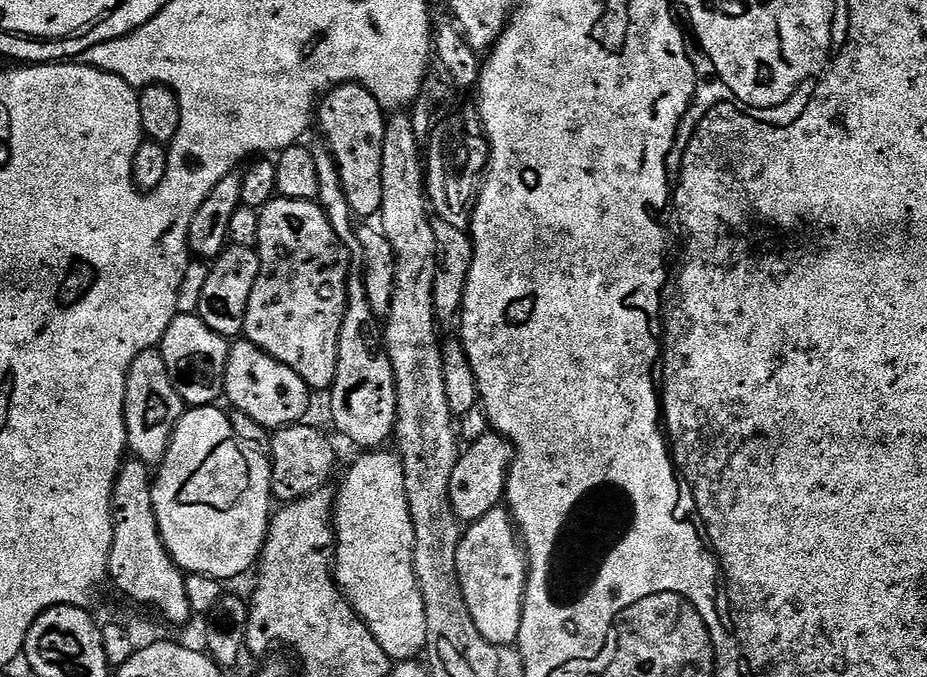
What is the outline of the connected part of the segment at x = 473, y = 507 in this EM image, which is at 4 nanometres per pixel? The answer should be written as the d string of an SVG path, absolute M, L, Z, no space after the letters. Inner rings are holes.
M495 434L473 440L467 447L460 453L454 474L450 474L450 506L464 526L490 514L490 510L501 507L513 454L512 445L504 437Z

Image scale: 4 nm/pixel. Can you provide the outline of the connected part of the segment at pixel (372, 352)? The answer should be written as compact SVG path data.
M349 258L347 308L339 331L338 366L329 389L330 412L337 430L362 450L376 450L393 437L397 416L397 392L393 367L383 348L380 322L366 294L365 258Z

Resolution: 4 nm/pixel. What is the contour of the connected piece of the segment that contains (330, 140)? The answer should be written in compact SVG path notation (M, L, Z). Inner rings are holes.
M361 84L335 85L319 101L318 128L324 135L323 143L332 152L341 176L349 210L357 217L375 217L382 206L382 150L386 113L380 103Z

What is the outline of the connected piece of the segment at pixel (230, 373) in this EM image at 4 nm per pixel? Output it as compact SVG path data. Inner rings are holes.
M246 338L237 339L229 347L224 396L232 408L242 410L242 414L250 414L250 418L254 418L254 422L258 422L263 428L275 430L285 428L288 424L301 423L312 404L311 395L313 393L308 384L302 382L302 378L298 378L298 374L294 374L290 366L282 366L282 362L270 358L270 354L266 354Z

